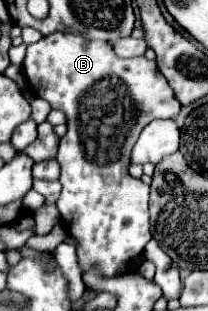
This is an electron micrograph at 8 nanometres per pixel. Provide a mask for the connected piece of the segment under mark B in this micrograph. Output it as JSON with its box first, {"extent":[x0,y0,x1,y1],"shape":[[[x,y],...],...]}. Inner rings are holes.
{"extent":[23,33,181,277],"shape":[[[51,33],[47,37],[43,37],[41,41],[33,43],[27,47],[27,55],[23,59],[23,73],[27,77],[27,83],[29,83],[29,89],[37,95],[37,97],[43,97],[45,101],[49,101],[49,105],[53,109],[59,109],[65,113],[67,117],[67,133],[61,137],[61,143],[59,143],[59,155],[57,155],[57,161],[61,165],[61,185],[63,185],[63,191],[61,191],[61,197],[57,201],[57,209],[61,211],[61,221],[63,225],[67,225],[69,229],[69,235],[73,235],[77,241],[79,241],[79,247],[77,247],[77,255],[79,255],[79,263],[81,263],[81,269],[87,271],[91,265],[99,265],[99,269],[105,273],[105,275],[111,275],[115,277],[119,267],[125,263],[125,261],[131,261],[131,257],[137,257],[143,247],[147,245],[147,241],[151,239],[151,233],[149,233],[149,185],[145,185],[143,181],[139,179],[133,179],[127,171],[129,167],[129,157],[131,157],[131,149],[133,149],[133,143],[137,141],[139,133],[143,131],[143,127],[147,123],[151,123],[153,119],[175,119],[181,105],[179,101],[175,99],[175,93],[171,91],[167,79],[159,73],[157,69],[157,63],[155,61],[149,61],[145,57],[133,57],[133,59],[121,59],[113,53],[113,47],[109,43],[103,43],[103,41],[89,41],[85,39],[83,35],[75,35],[75,33]]]}

